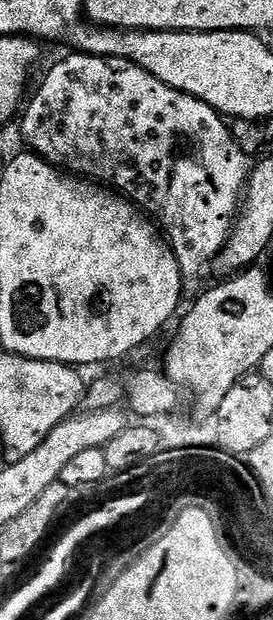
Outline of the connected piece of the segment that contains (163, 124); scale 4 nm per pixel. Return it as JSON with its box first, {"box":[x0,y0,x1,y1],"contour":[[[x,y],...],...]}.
{"box":[19,53,250,297],"contour":[[[72,53],[69,59],[54,64],[49,69],[44,84],[37,89],[36,96],[31,99],[32,96],[27,100],[22,111],[22,118],[19,120],[19,123],[21,122],[20,131],[24,134],[25,141],[32,146],[29,148],[41,159],[48,160],[49,163],[63,169],[65,172],[75,173],[77,176],[87,177],[89,180],[99,181],[104,185],[111,185],[117,192],[127,196],[137,208],[147,212],[158,224],[163,238],[168,246],[172,248],[174,257],[178,261],[180,275],[184,278],[184,295],[188,297],[190,295],[192,295],[191,297],[199,296],[202,286],[200,287],[200,283],[196,279],[202,278],[207,273],[208,267],[210,271],[210,268],[216,262],[216,258],[220,255],[220,250],[228,244],[228,238],[232,232],[232,227],[236,223],[236,217],[240,210],[242,196],[248,186],[248,176],[250,174],[250,162],[248,163],[247,157],[244,156],[239,141],[232,136],[231,129],[227,127],[229,124],[226,122],[225,116],[219,115],[214,108],[203,103],[201,99],[190,97],[178,89],[170,89],[170,85],[158,81],[158,77],[150,77],[150,73],[146,73],[146,69],[142,69],[130,61],[125,59],[103,59],[100,55],[86,55],[83,53]]]}

